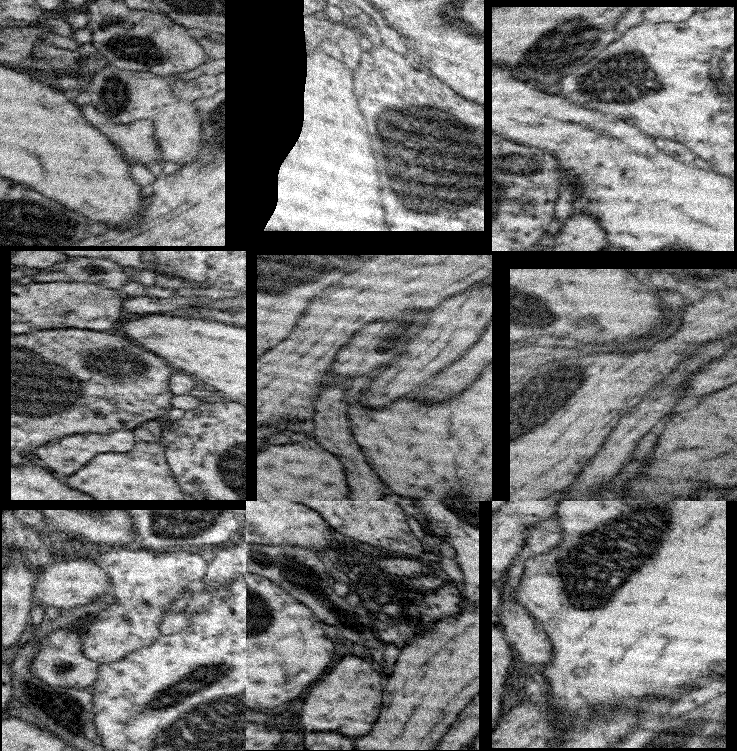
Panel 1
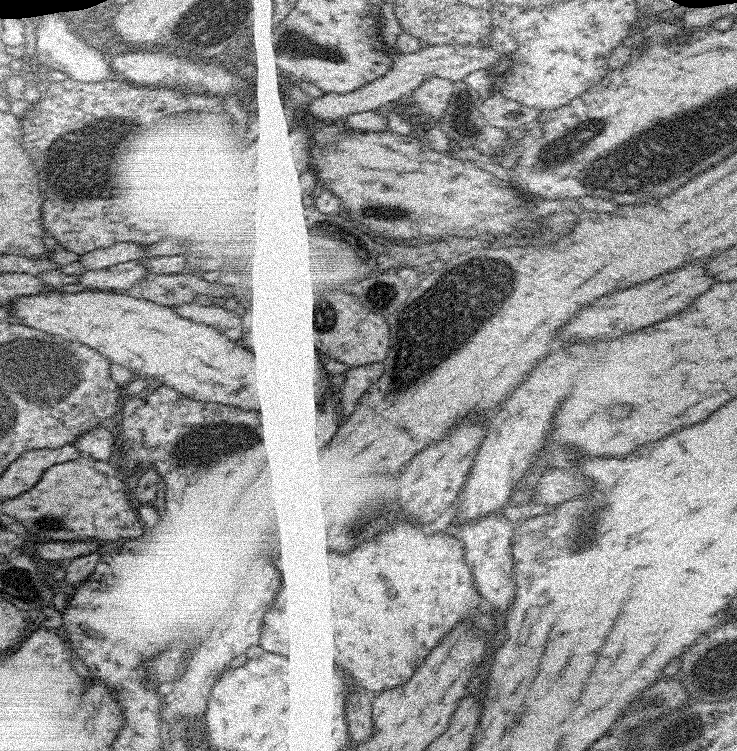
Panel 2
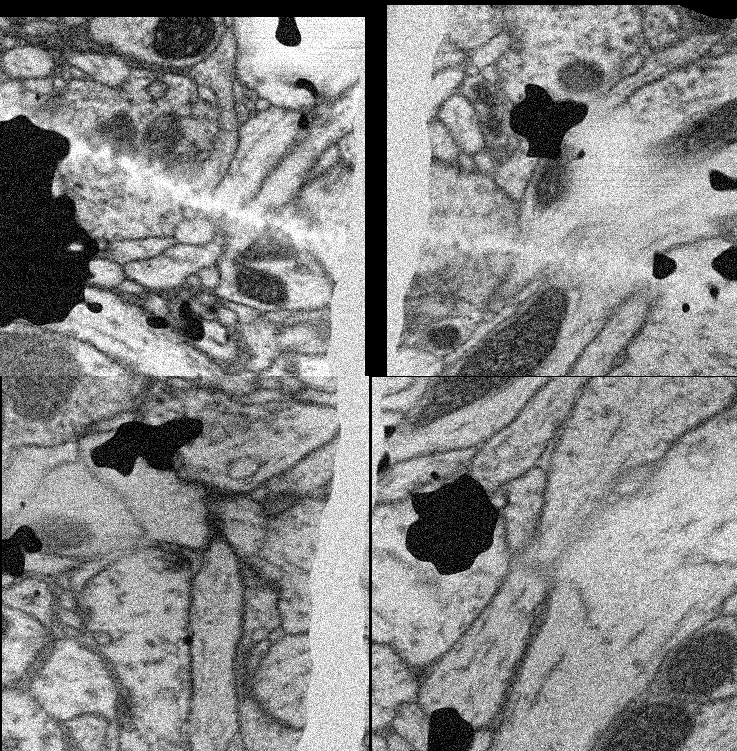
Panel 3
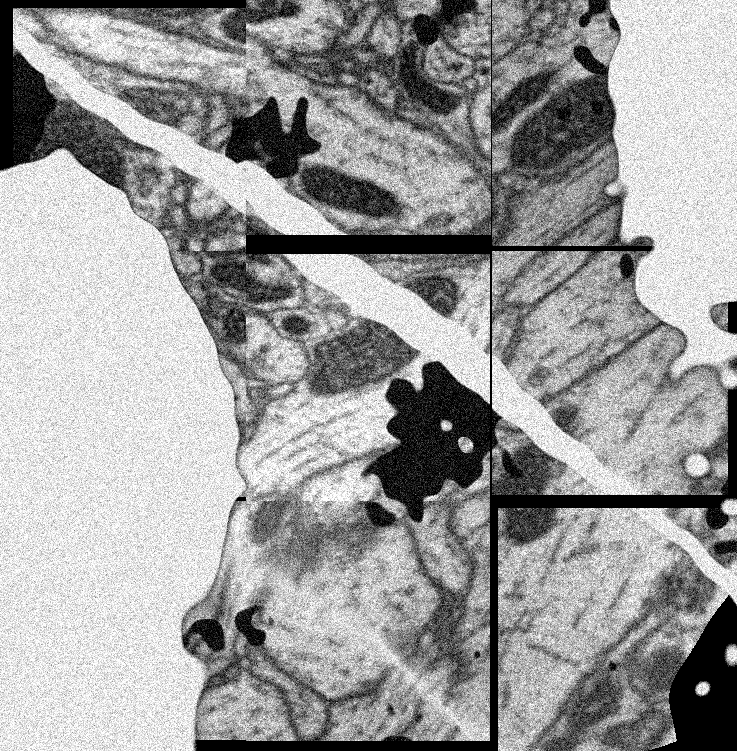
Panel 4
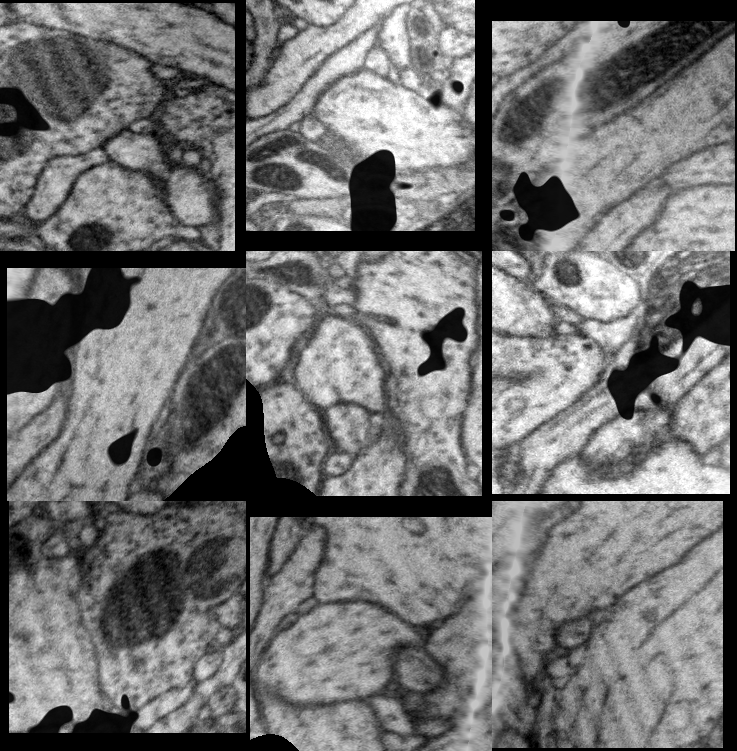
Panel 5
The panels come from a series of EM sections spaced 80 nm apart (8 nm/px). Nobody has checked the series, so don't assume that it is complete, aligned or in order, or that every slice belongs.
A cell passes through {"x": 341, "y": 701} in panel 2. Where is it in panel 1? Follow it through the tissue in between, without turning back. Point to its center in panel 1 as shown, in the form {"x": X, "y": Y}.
{"x": 299, "y": 492}

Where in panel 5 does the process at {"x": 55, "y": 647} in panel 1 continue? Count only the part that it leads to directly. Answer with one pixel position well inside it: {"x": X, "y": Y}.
{"x": 452, "y": 43}

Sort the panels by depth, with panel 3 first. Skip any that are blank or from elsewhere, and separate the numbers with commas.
3, 5, 2, 4, 1

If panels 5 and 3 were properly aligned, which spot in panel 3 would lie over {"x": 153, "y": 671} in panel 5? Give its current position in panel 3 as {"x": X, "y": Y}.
{"x": 129, "y": 215}

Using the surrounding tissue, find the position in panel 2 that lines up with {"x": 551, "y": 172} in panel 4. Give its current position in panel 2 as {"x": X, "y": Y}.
{"x": 637, "y": 206}

